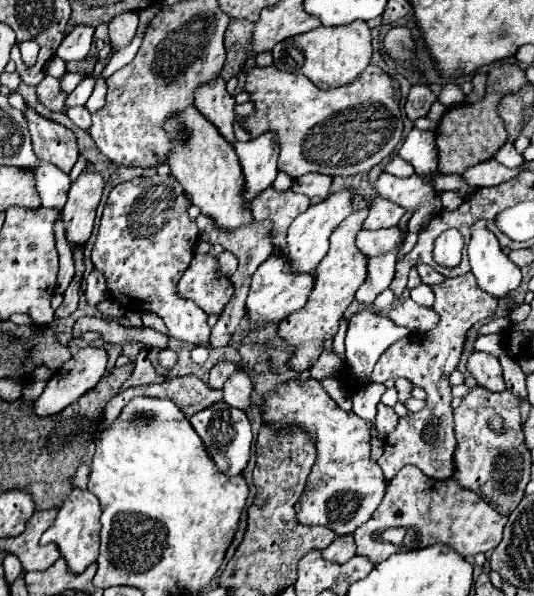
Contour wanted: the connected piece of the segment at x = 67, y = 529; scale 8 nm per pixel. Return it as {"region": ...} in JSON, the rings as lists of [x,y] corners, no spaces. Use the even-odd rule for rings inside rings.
{"region":[[[76,487],[60,507],[54,525],[40,539],[42,545],[50,541],[58,545],[62,557],[68,561],[68,567],[74,573],[80,573],[90,563],[94,563],[98,559],[98,549],[100,549],[100,501],[96,501],[96,495],[88,493],[88,489]]]}

